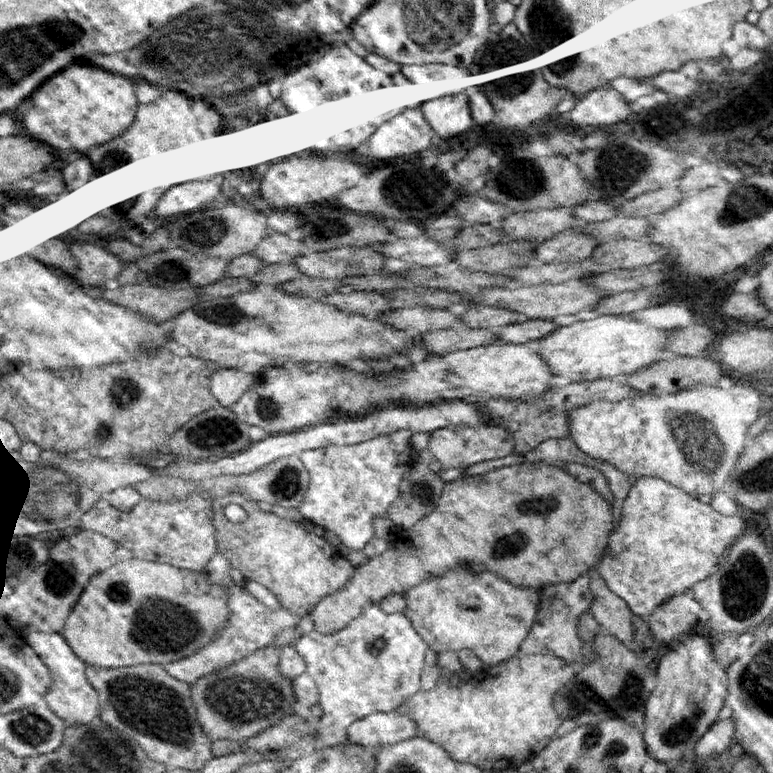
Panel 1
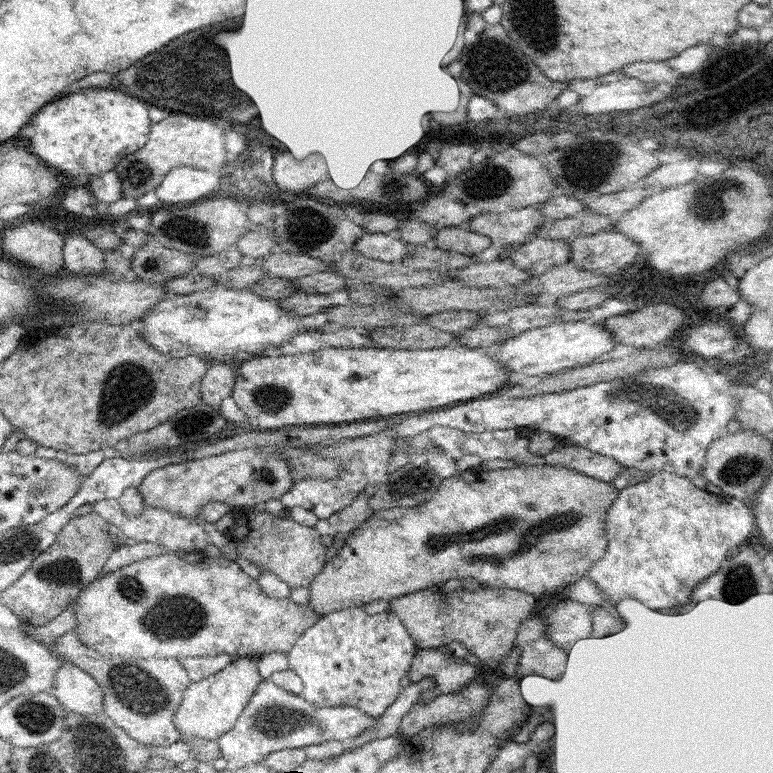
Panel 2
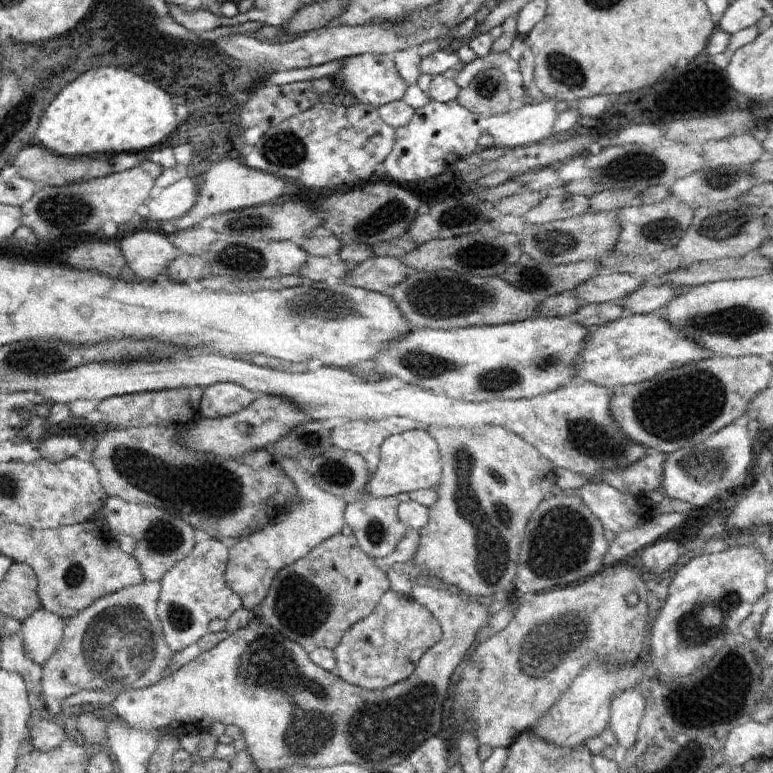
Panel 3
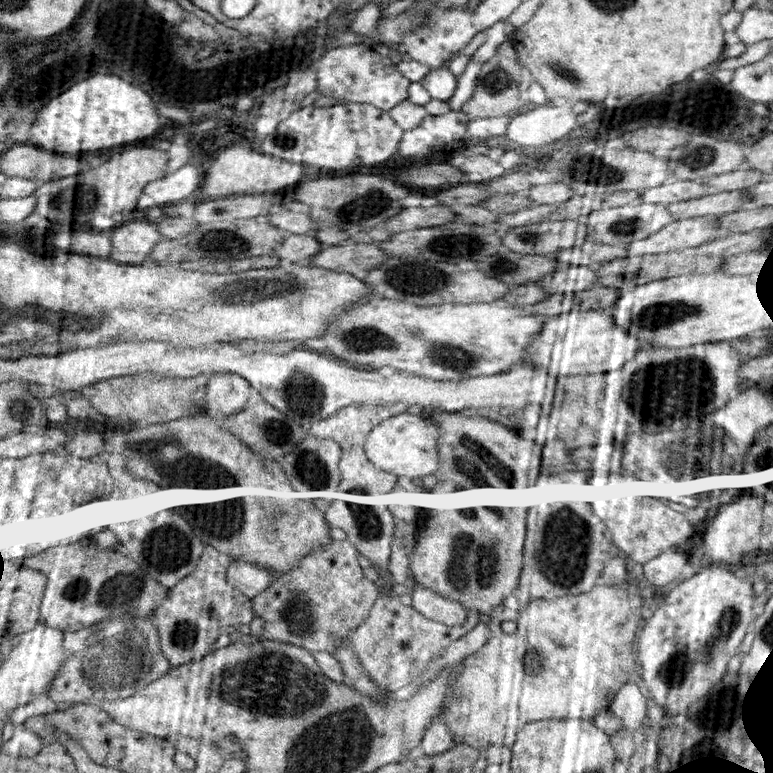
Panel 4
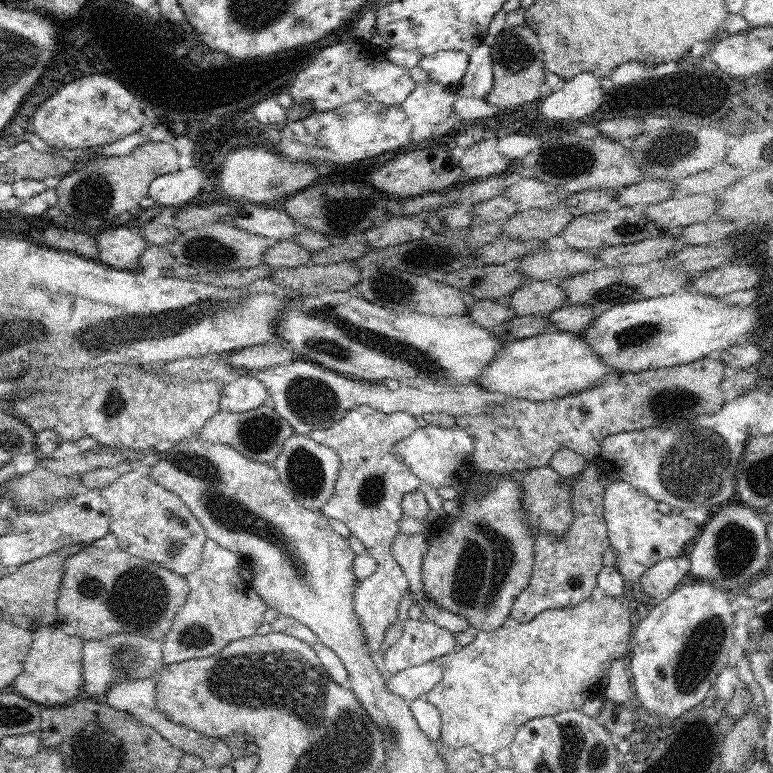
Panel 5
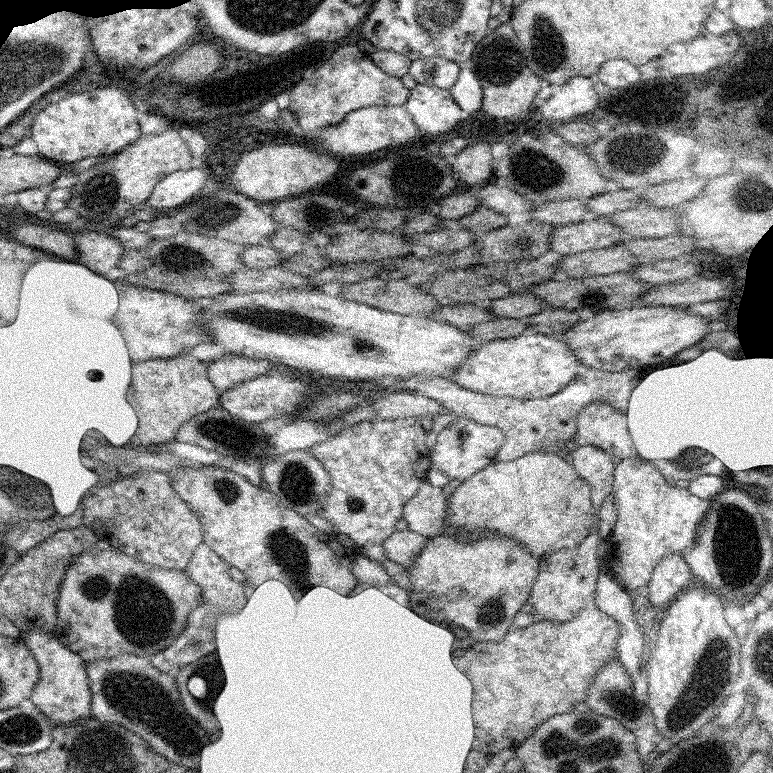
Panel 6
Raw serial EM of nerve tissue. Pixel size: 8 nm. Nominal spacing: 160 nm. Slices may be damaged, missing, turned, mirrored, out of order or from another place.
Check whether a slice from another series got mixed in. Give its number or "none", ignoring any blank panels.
none

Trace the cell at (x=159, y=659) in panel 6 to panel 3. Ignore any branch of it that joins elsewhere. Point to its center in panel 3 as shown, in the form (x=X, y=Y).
(x=197, y=591)

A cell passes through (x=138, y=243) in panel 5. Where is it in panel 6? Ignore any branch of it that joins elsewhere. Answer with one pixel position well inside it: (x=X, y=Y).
(x=99, y=254)

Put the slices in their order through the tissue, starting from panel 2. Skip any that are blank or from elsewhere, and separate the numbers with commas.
2, 1, 6, 5, 4, 3

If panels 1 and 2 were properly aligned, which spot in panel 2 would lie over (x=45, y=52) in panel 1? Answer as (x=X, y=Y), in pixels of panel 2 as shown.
(x=59, y=71)

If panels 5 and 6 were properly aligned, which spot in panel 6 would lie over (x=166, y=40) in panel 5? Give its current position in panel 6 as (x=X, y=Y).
(x=170, y=42)

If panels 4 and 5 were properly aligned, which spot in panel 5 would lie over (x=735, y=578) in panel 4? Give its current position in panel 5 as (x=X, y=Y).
(x=724, y=575)

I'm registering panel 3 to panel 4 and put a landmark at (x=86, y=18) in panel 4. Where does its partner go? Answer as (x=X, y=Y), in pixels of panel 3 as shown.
(x=95, y=14)

